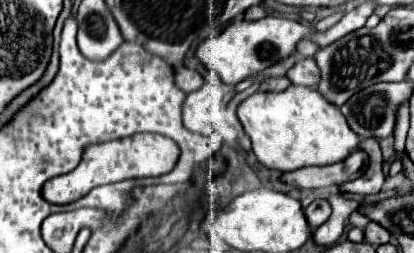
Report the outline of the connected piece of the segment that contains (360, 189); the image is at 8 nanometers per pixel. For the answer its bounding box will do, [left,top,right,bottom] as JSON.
[339,139,385,195]

